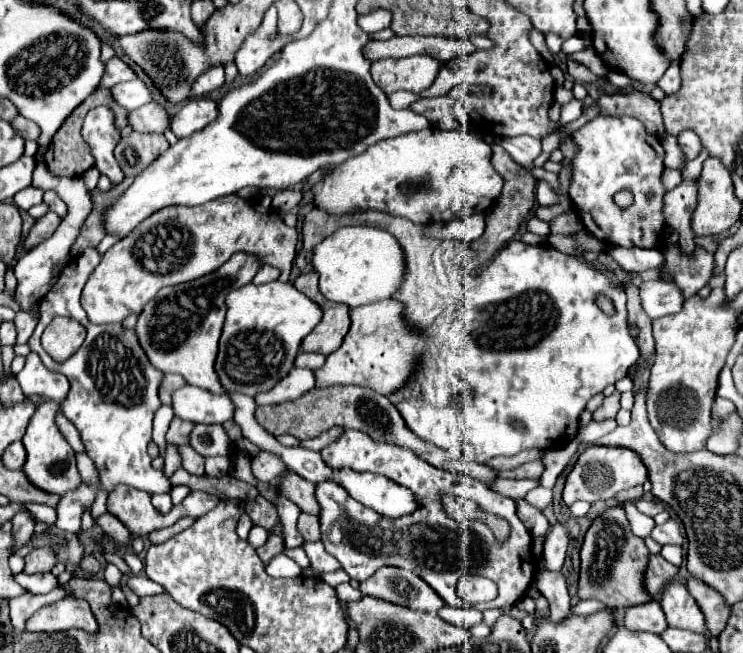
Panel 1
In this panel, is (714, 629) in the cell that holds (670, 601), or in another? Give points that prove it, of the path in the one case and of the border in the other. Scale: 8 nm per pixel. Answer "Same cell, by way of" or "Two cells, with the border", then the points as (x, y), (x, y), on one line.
Two cells, with the border (686, 584), (690, 594), (696, 599), (700, 610), (705, 614), (706, 629)

